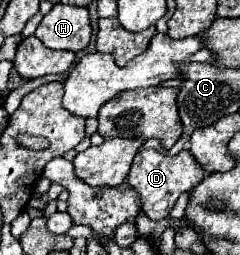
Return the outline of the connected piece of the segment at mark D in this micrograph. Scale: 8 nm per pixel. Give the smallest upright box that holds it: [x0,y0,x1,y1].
[128,150,204,220]

